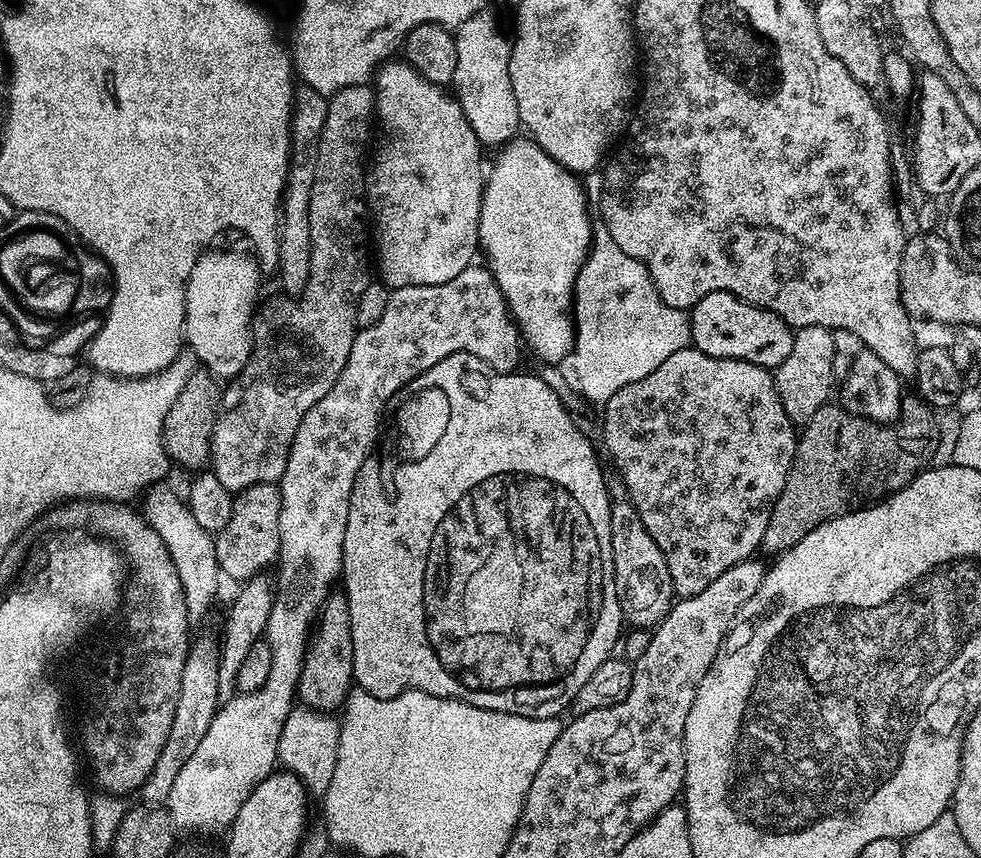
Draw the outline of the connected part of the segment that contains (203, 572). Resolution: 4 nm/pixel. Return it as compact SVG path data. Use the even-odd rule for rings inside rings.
M164 482L153 484L147 489L143 493L143 500L144 521L158 532L158 538L162 538L162 542L166 542L170 558L174 560L174 570L178 570L178 578L184 587L189 621L196 622L211 610L211 599L216 594L216 579L221 579L222 576L216 561L216 541L213 533L200 525L186 501L178 498Z

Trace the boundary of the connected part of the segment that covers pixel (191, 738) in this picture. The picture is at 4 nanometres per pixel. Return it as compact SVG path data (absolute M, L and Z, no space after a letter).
M204 636L191 643L188 657L182 666L182 682L178 690L178 706L174 710L174 723L170 725L170 734L166 738L166 746L162 746L162 754L158 754L158 760L150 770L146 782L138 789L143 803L148 806L160 806L167 801L170 794L170 786L174 786L174 778L182 766L193 756L194 750L198 750L202 738L206 738L206 730L210 730L210 722L216 717L218 709L218 644L210 637Z

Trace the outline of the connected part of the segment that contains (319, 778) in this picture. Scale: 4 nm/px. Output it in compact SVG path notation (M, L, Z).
M303 706L293 707L292 712L286 718L282 726L282 734L278 738L278 750L276 751L279 763L289 772L293 772L304 783L305 789L313 797L323 797L330 786L330 778L334 778L334 766L338 762L338 746L340 745L341 721L332 714L315 712L312 708Z

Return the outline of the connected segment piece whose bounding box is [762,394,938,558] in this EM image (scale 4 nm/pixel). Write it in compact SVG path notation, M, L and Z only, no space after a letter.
M905 395L900 402L900 416L891 424L879 424L864 416L854 416L836 402L823 404L803 425L796 442L796 453L790 466L790 474L776 505L772 507L770 522L762 545L772 558L788 552L795 544L802 542L810 530L822 526L826 521L842 516L849 511L850 505L859 510L873 502L879 502L902 490L915 476L919 476L931 465L934 450L938 450L937 413L919 395Z

